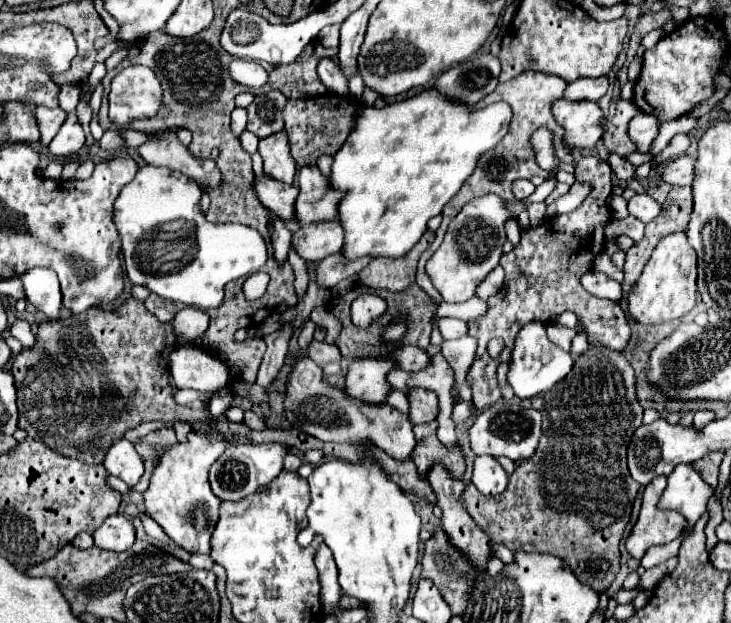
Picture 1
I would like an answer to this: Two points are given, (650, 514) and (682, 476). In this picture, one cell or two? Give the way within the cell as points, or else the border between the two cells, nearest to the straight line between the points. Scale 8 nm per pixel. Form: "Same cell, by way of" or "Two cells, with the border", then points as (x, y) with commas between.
Two cells, with the border (667, 475), (667, 486), (658, 502), (658, 508), (679, 512), (684, 516), (688, 527)

